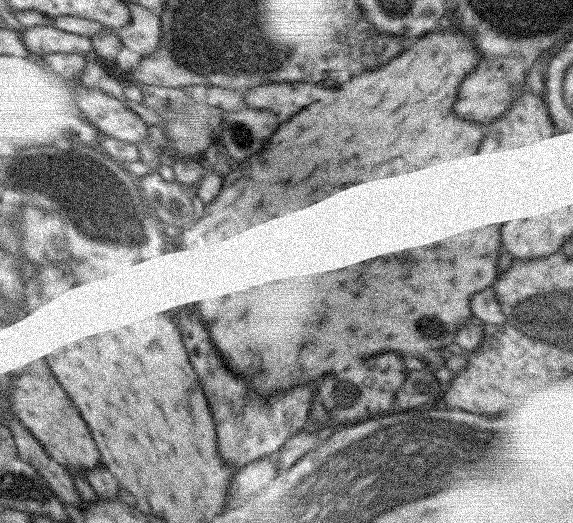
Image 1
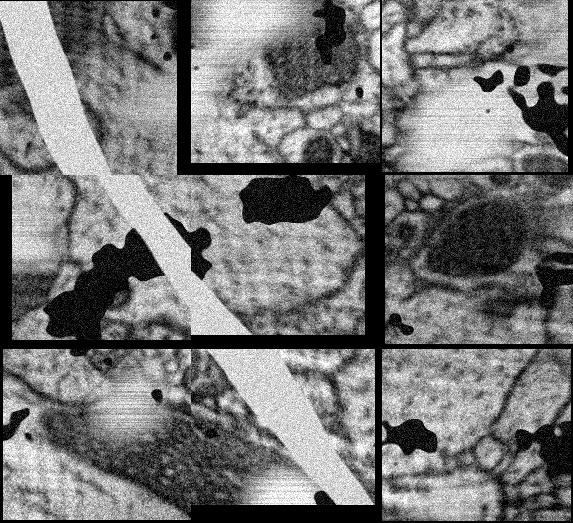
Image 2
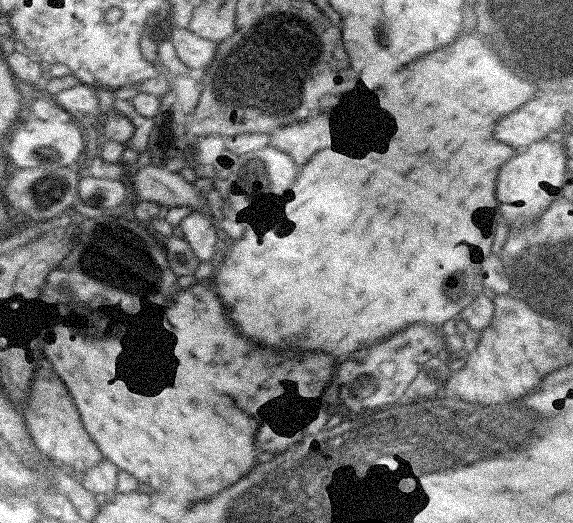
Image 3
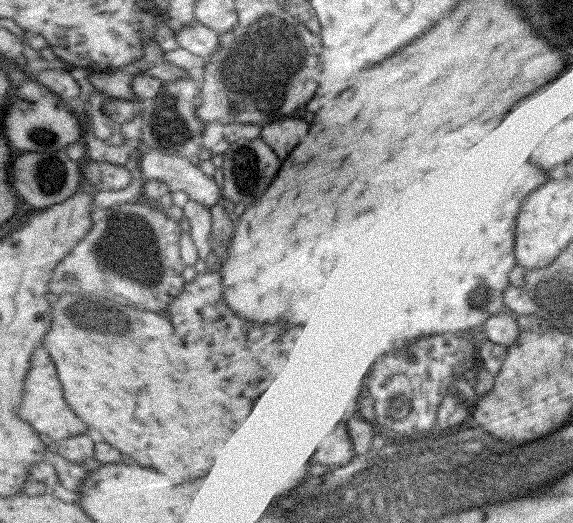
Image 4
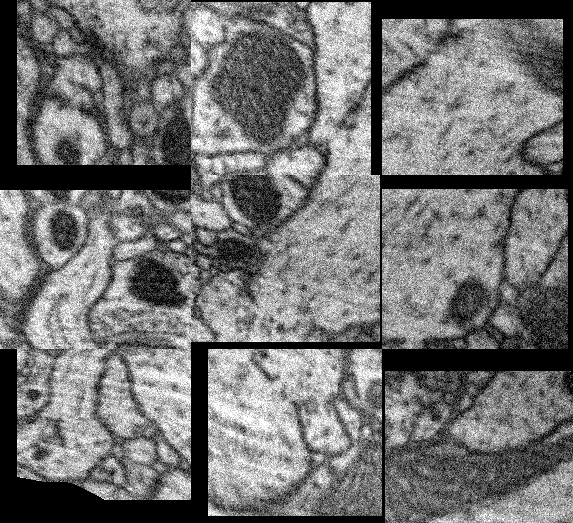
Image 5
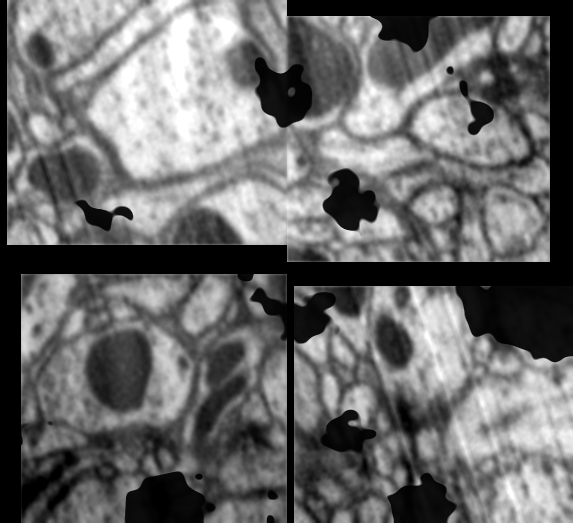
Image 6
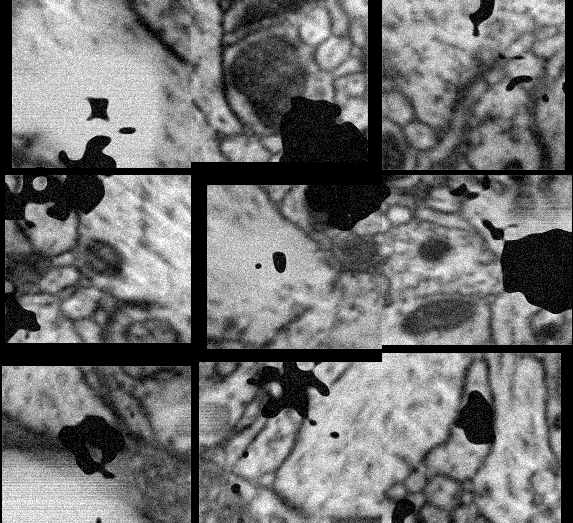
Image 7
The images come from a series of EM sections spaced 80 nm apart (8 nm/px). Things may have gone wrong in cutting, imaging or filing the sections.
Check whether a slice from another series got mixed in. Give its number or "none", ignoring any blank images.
6

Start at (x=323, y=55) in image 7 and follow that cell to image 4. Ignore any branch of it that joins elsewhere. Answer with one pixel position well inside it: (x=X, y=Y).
(x=197, y=38)

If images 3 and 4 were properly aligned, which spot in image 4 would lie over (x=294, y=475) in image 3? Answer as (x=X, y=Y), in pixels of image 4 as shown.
(x=338, y=488)

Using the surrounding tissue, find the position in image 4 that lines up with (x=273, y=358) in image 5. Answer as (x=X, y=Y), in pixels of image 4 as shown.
(x=236, y=362)

